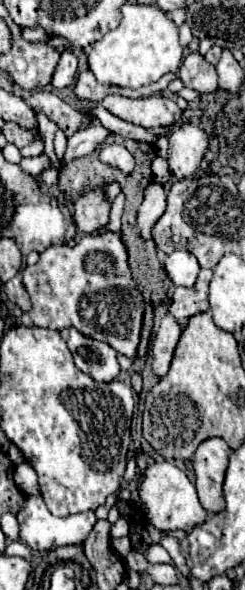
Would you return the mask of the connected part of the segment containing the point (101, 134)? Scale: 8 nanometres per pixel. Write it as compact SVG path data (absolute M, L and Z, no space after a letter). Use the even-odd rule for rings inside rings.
M99 120L93 122L89 128L75 132L69 140L67 140L67 152L61 164L67 164L73 158L81 158L81 156L89 156L91 152L95 152L95 148L99 144L103 144L103 140L111 134L109 128L105 128Z

